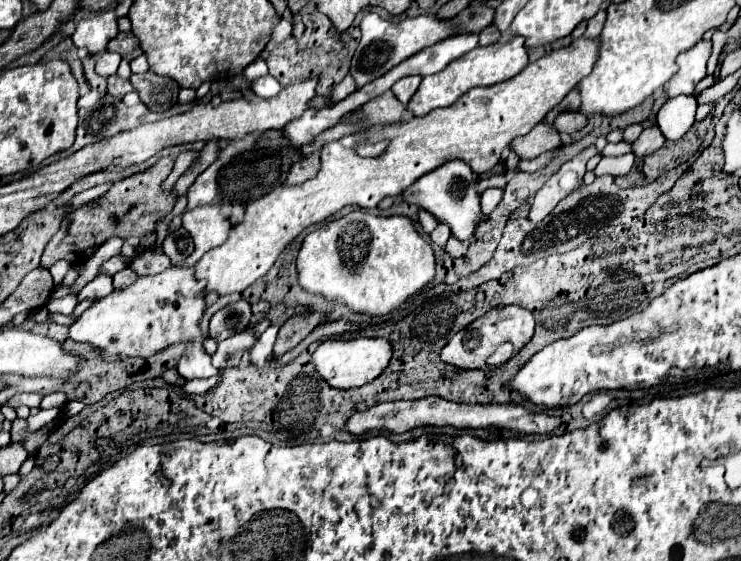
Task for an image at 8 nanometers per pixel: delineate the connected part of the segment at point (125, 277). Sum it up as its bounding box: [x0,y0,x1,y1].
[113,267,139,289]

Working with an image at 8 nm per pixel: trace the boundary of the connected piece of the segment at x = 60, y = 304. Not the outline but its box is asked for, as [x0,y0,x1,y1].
[47,294,79,314]

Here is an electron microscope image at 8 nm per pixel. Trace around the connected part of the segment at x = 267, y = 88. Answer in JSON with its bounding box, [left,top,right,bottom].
[251,76,281,98]

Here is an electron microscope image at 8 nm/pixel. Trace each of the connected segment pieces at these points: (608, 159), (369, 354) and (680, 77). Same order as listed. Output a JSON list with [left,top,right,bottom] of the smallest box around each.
[[599,154,635,176],[313,338,393,388],[665,40,713,98]]

